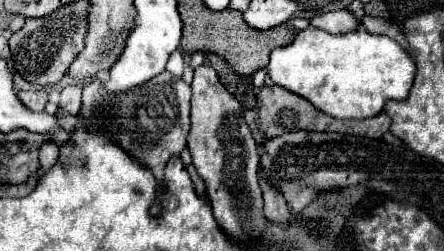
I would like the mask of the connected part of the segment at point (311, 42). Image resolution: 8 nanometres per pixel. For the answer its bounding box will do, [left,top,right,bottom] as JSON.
[267,23,415,119]

